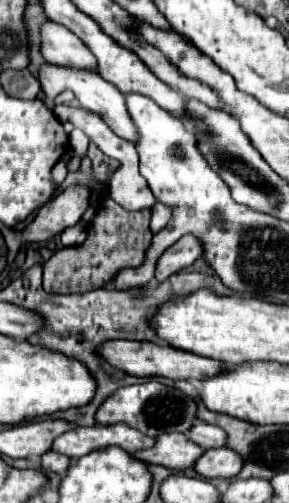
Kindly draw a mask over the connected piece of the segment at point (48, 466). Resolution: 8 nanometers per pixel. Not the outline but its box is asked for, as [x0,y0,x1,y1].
[40,450,70,476]

